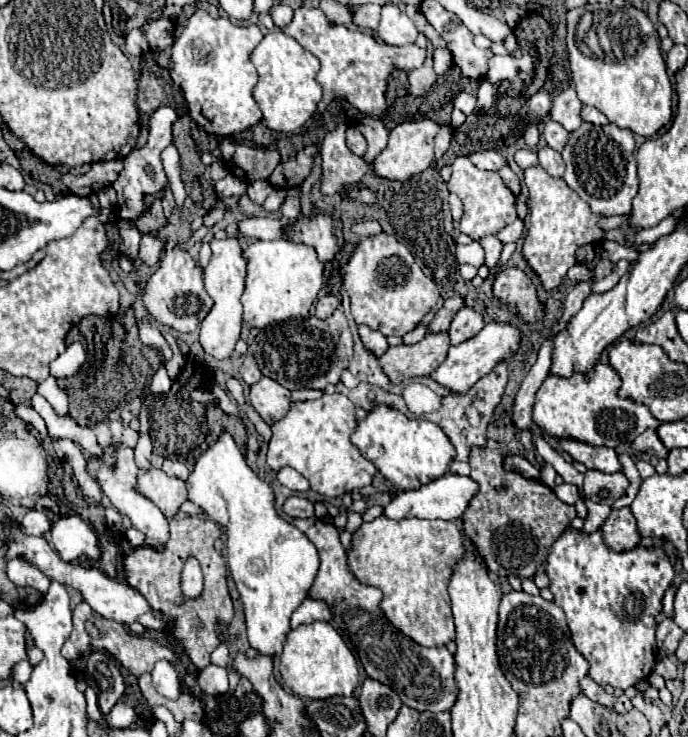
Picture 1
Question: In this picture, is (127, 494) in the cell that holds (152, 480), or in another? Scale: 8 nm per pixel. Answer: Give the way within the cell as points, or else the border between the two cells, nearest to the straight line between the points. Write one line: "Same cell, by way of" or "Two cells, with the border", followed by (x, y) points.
Two cells, with the border (140, 472), (136, 488), (146, 498), (152, 500), (169, 521)

